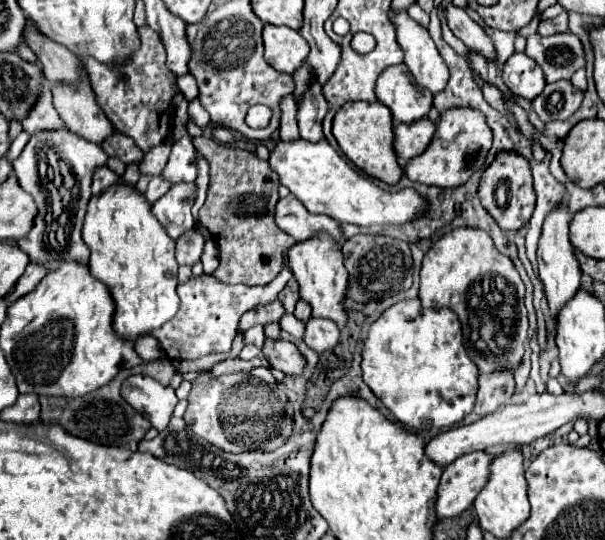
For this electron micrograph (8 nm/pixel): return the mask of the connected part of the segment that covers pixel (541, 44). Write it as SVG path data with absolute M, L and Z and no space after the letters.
M570 31L556 33L550 37L542 37L538 33L530 35L526 55L532 57L544 69L548 83L570 79L574 71L586 67L582 41Z

